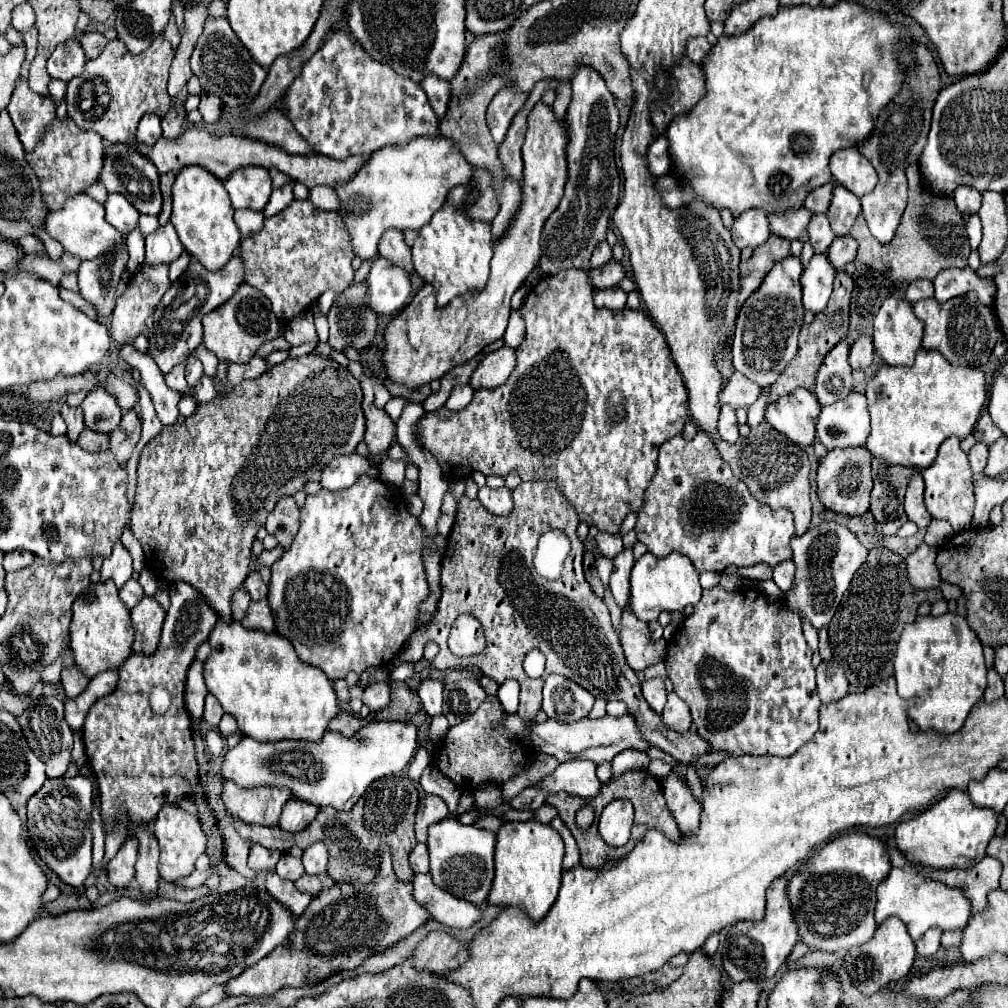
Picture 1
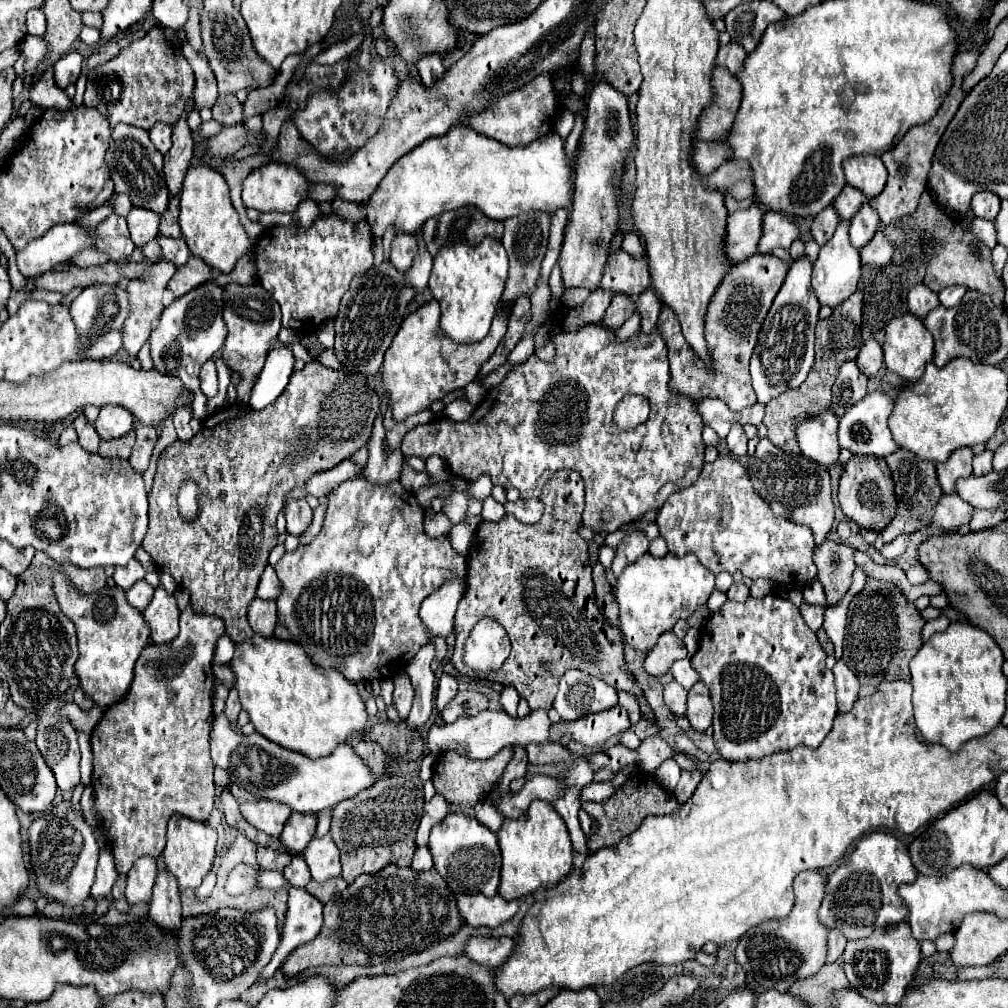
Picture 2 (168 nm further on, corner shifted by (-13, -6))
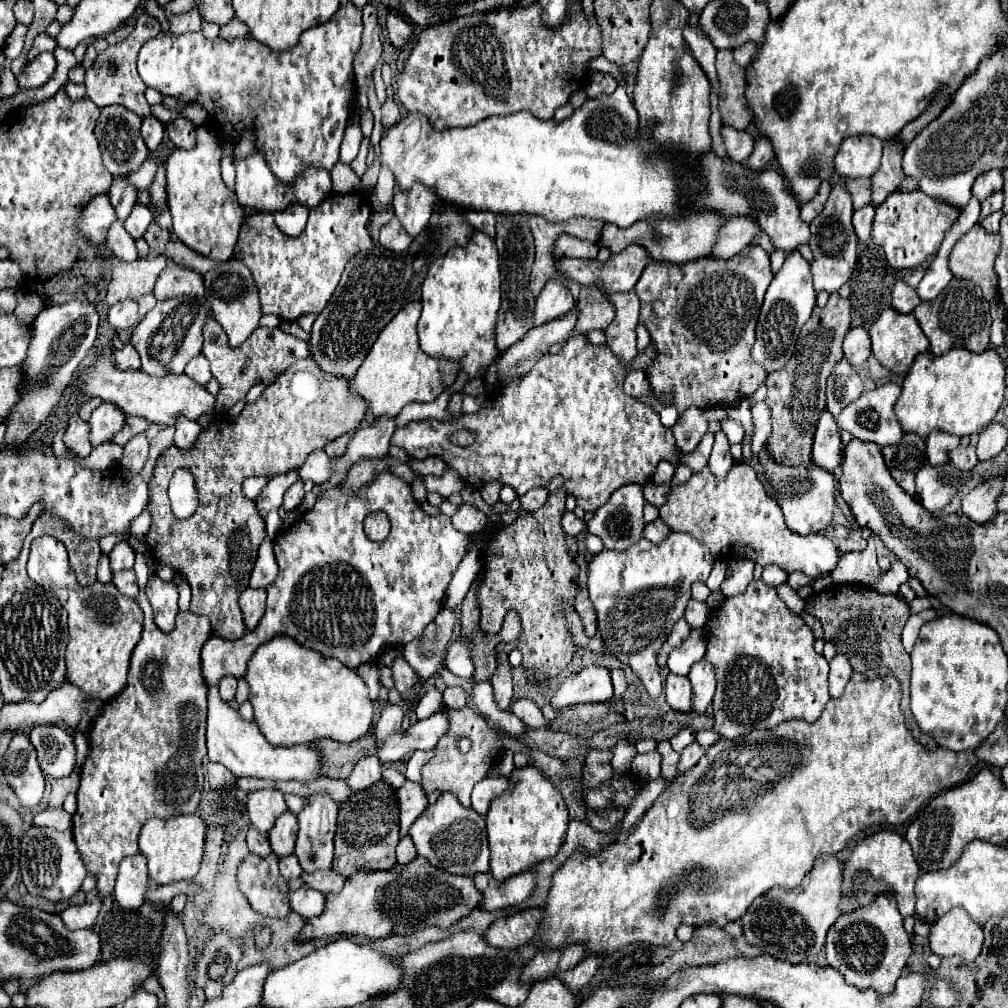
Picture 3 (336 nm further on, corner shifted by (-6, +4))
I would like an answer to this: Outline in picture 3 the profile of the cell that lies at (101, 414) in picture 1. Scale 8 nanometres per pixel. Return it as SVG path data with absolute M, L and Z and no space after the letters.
M102 402L90 416L90 442L92 446L98 446L102 442L108 442L122 426L124 426L126 414L118 410L110 402Z

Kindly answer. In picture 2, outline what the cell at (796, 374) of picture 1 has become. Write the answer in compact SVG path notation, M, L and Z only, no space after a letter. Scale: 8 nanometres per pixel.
M855 292L847 300L843 300L839 306L835 306L833 314L825 320L817 322L815 328L815 364L807 376L807 380L793 388L783 392L781 396L773 398L765 406L765 418L763 424L767 426L767 438L781 448L787 454L801 454L795 434L795 422L803 418L815 418L831 404L831 386L837 378L837 372L845 360L855 360L863 340L861 340L861 308L863 308L863 294Z

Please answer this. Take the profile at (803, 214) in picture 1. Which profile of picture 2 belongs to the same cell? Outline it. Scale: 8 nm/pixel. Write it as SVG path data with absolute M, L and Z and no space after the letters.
M769 210L763 214L763 234L757 244L757 254L771 254L773 248L789 248L795 238L799 238L797 224L785 214Z

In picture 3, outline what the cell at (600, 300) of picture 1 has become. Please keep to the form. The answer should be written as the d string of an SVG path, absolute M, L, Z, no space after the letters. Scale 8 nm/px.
M582 286L578 308L580 308L580 316L574 330L580 334L586 334L594 328L606 330L606 326L610 326L610 322L614 320L614 306L610 306L606 294L594 286Z

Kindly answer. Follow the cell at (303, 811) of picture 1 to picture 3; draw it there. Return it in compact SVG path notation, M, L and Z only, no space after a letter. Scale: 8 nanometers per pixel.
M286 810L274 824L274 828L268 832L272 852L282 858L294 852L294 834L298 832L298 820L296 814Z

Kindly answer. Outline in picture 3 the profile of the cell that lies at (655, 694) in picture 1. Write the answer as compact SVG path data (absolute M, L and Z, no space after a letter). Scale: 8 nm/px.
M668 674L666 678L666 702L670 704L672 710L678 712L690 712L690 700L692 700L692 686L690 680L686 676L678 676L678 674Z

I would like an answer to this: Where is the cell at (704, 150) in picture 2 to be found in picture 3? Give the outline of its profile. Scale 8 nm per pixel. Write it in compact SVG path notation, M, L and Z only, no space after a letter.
M722 126L720 134L724 138L724 146L726 146L730 160L744 162L750 156L750 152L752 152L752 136L750 134L736 130L732 126Z

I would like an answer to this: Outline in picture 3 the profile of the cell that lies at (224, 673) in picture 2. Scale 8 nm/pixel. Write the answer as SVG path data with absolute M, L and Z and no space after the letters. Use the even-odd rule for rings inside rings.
M380 472L358 492L342 486L324 492L310 512L306 512L294 526L282 530L274 540L274 554L280 572L274 584L266 588L268 604L258 626L238 640L222 640L220 636L212 636L204 644L202 676L206 684L216 686L224 676L242 678L246 674L246 662L254 650L278 634L292 636L298 644L316 650L322 656L338 658L348 668L358 668L376 660L382 650L414 640L442 608L448 582L460 560L472 550L472 542L474 540L470 534L462 534L452 526L450 516L426 516L420 510L420 504L412 498L410 484L390 472ZM378 510L386 512L392 522L390 536L384 542L368 540L362 528L364 518Z

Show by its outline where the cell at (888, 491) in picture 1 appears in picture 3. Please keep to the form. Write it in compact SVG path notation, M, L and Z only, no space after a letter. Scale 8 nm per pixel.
M904 434L898 444L882 446L888 470L900 488L914 496L914 474L926 464L926 444L918 434Z

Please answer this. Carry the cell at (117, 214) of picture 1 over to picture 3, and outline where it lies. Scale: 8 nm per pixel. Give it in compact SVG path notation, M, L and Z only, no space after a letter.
M134 204L130 216L128 216L126 222L124 222L124 228L126 228L126 232L128 232L132 238L138 240L138 238L144 236L144 232L146 232L146 228L148 228L150 222L152 222L150 210L148 210L146 206L142 206L142 204Z

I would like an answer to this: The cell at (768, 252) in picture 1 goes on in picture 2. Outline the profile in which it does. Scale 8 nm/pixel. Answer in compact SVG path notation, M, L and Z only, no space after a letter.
M753 254L743 262L737 262L729 268L723 276L721 284L717 286L707 314L705 314L705 340L711 354L713 364L707 368L697 354L677 354L677 324L675 314L669 306L661 304L657 330L661 332L667 348L669 348L669 364L671 364L671 378L669 390L681 392L687 398L701 400L701 398L721 398L731 410L743 410L757 402L755 390L751 386L749 374L749 358L757 344L757 334L761 324L777 296L783 280L787 274L787 264L771 254Z

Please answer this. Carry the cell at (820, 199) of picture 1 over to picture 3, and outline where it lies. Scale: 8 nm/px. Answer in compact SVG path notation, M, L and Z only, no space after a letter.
M844 178L844 182L846 182L846 190L850 190L854 208L862 208L870 204L870 180L868 178L858 178L858 180Z

